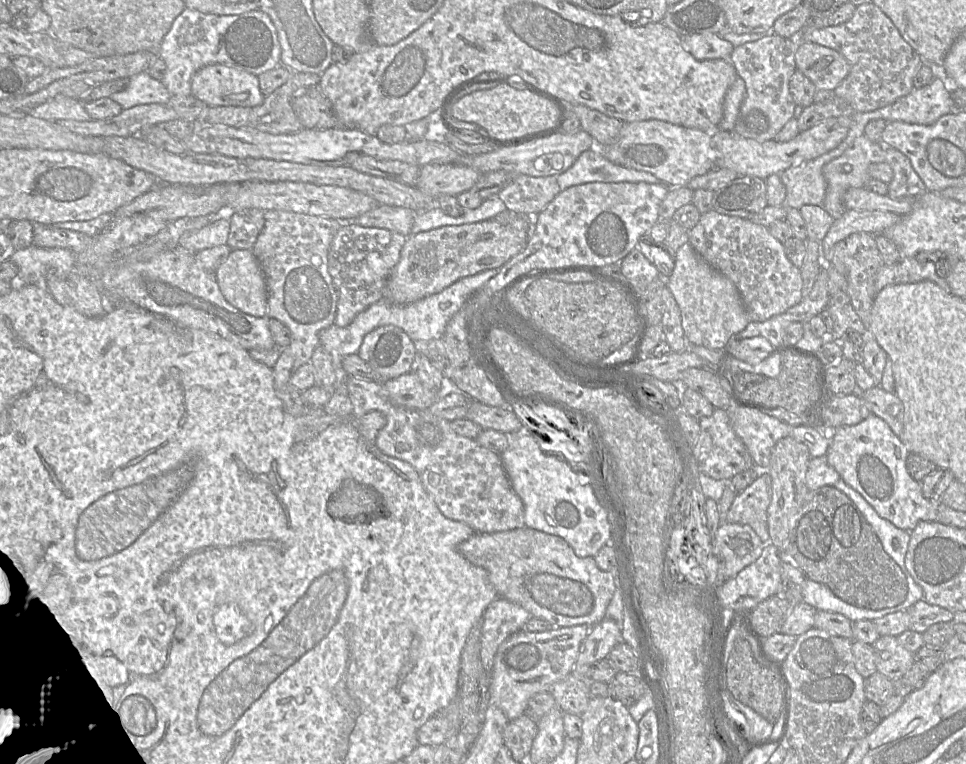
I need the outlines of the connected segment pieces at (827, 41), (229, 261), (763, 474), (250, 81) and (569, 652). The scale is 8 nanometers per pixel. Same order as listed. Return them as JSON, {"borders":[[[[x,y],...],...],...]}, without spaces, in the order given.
{"borders":[[[[873,2],[857,6],[852,18],[843,24],[820,29],[804,27],[791,39],[823,45],[845,57],[850,72],[834,89],[834,94],[846,100],[856,112],[871,112],[908,95],[914,88],[915,74],[924,63],[891,19]]],[[[251,250],[231,251],[215,275],[231,305],[252,316],[268,317],[266,279]]],[[[766,470],[761,471],[752,484],[737,493],[724,521],[749,525],[764,544],[769,543],[768,508],[771,499],[771,476]]],[[[222,64],[199,69],[191,80],[191,95],[208,107],[254,107],[265,98],[256,75]]],[[[575,625],[544,632],[520,630],[508,637],[497,649],[490,673],[489,704],[499,707],[509,721],[525,714],[529,699],[539,693],[548,692],[558,681],[573,672],[580,646],[589,634],[590,626]]]]}

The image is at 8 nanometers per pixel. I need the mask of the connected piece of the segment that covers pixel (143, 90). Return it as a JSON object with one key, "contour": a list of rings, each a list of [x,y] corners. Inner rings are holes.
{"contour":[[[147,71],[129,78],[128,86],[110,98],[124,110],[142,104],[167,104],[171,95],[161,81],[152,78]]]}

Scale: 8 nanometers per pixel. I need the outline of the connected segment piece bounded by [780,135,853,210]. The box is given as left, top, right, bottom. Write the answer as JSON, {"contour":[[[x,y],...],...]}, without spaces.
{"contour":[[[847,135],[835,149],[828,153],[781,172],[780,177],[786,187],[784,206],[798,210],[804,205],[817,205],[823,208],[827,187],[823,167],[841,156],[852,143],[853,140]]]}

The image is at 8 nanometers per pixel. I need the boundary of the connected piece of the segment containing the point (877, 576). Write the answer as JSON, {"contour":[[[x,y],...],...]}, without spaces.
{"contour":[[[833,486],[809,490],[807,500],[791,520],[789,540],[782,555],[793,562],[807,579],[828,586],[838,598],[850,605],[868,610],[891,608],[901,604],[908,593],[902,558],[905,561],[908,550],[906,543],[907,539],[910,539],[910,532],[897,528],[889,521],[885,523],[885,528],[891,531],[893,536],[897,536],[898,555],[894,545],[891,545],[891,554],[883,551],[862,512],[843,492]]]}

